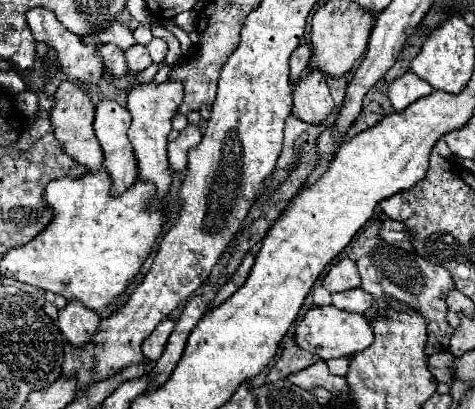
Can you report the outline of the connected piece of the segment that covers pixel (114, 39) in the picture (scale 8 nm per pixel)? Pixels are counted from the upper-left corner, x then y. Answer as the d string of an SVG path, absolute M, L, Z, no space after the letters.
M112 22L104 32L88 38L88 40L98 40L94 46L102 46L102 44L114 44L118 46L122 52L126 52L128 48L132 48L134 38L132 32L122 24L122 22Z

